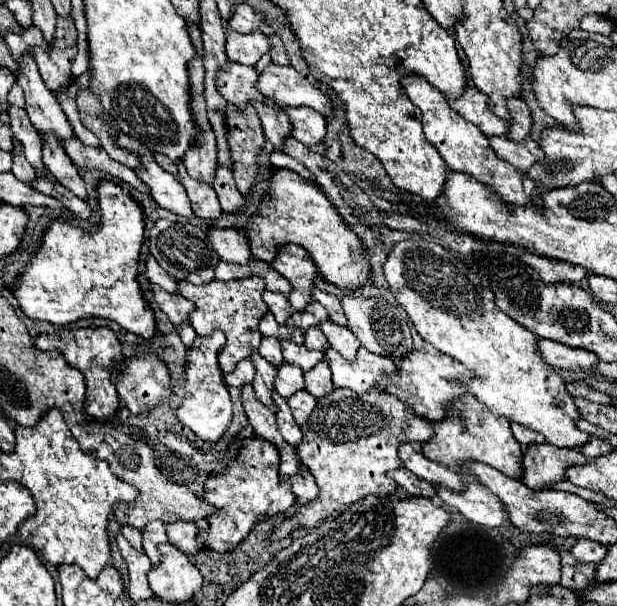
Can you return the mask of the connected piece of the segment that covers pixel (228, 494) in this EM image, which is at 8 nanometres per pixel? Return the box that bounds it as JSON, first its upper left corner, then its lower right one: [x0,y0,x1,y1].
[198,437,294,553]

